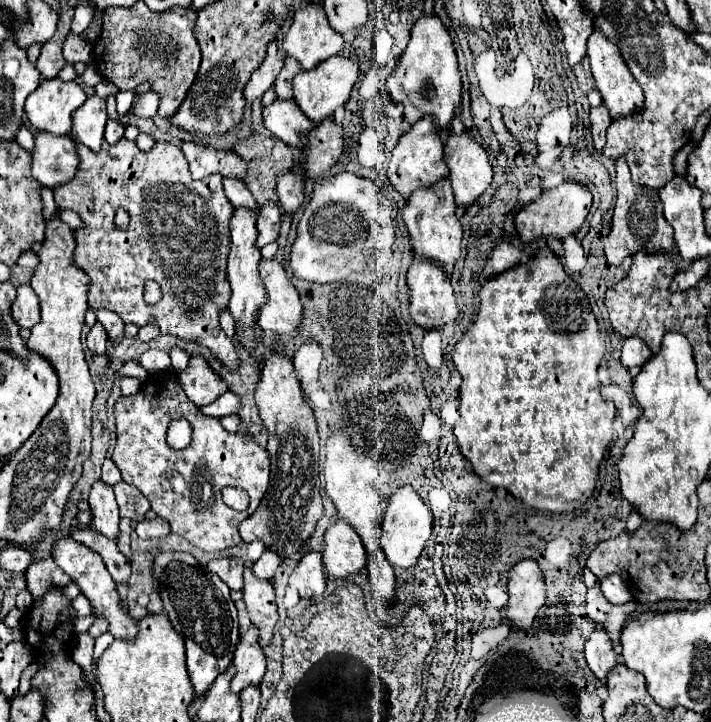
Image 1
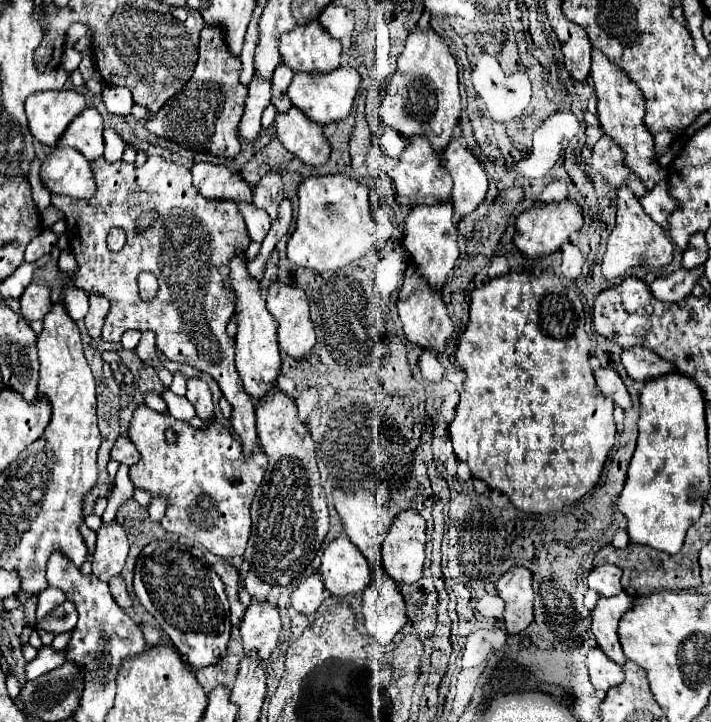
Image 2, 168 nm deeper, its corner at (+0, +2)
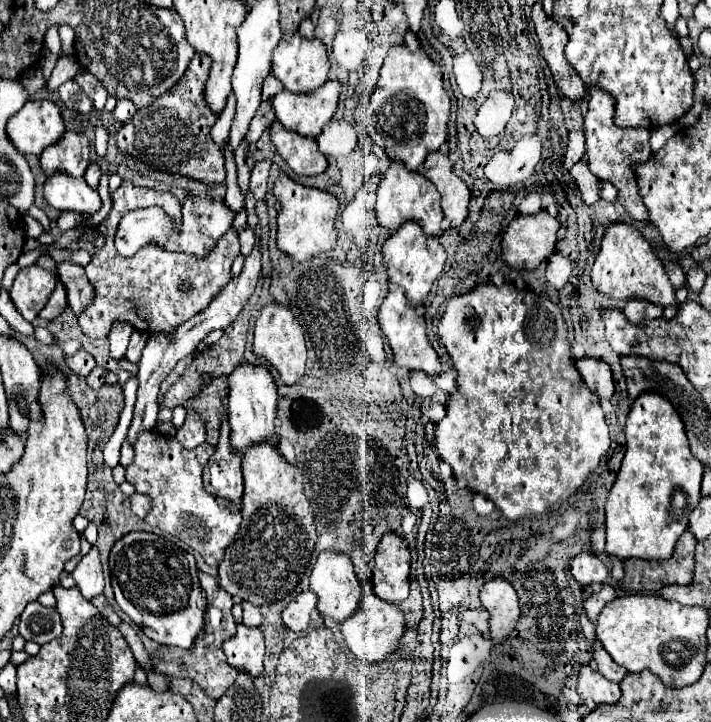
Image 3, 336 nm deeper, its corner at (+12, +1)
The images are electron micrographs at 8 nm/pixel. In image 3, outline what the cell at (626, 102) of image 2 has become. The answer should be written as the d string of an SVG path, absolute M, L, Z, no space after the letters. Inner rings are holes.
M590 90L590 102L588 102L588 114L584 116L584 136L586 136L586 162L594 176L604 178L612 182L618 188L618 202L626 208L630 218L650 224L648 210L644 210L644 204L640 202L640 196L636 194L636 184L632 182L632 166L636 162L642 162L652 152L650 148L650 130L645 128L621 128L612 122L614 114L614 102L610 94L604 94L602 90Z

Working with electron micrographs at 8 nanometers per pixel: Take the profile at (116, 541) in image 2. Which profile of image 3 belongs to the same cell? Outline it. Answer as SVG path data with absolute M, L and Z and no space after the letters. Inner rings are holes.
M94 546L80 560L80 564L74 568L72 578L76 580L76 586L80 588L80 592L82 592L82 596L86 600L92 600L94 596L102 594L102 590L104 590L104 578L102 578L100 554L98 554L98 550Z

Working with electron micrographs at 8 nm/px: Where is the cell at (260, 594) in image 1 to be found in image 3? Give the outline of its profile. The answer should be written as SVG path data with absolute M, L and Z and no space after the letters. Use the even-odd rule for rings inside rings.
M244 624L238 626L238 634L224 642L222 652L226 654L226 660L230 666L234 666L240 672L246 672L248 676L256 678L262 676L264 666L264 634L262 630L248 630Z

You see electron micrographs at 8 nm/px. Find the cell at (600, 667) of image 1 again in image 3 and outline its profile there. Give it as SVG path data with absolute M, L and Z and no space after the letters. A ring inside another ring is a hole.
M584 666L578 674L578 694L582 700L594 704L616 704L620 700L620 686L608 682L590 666Z

